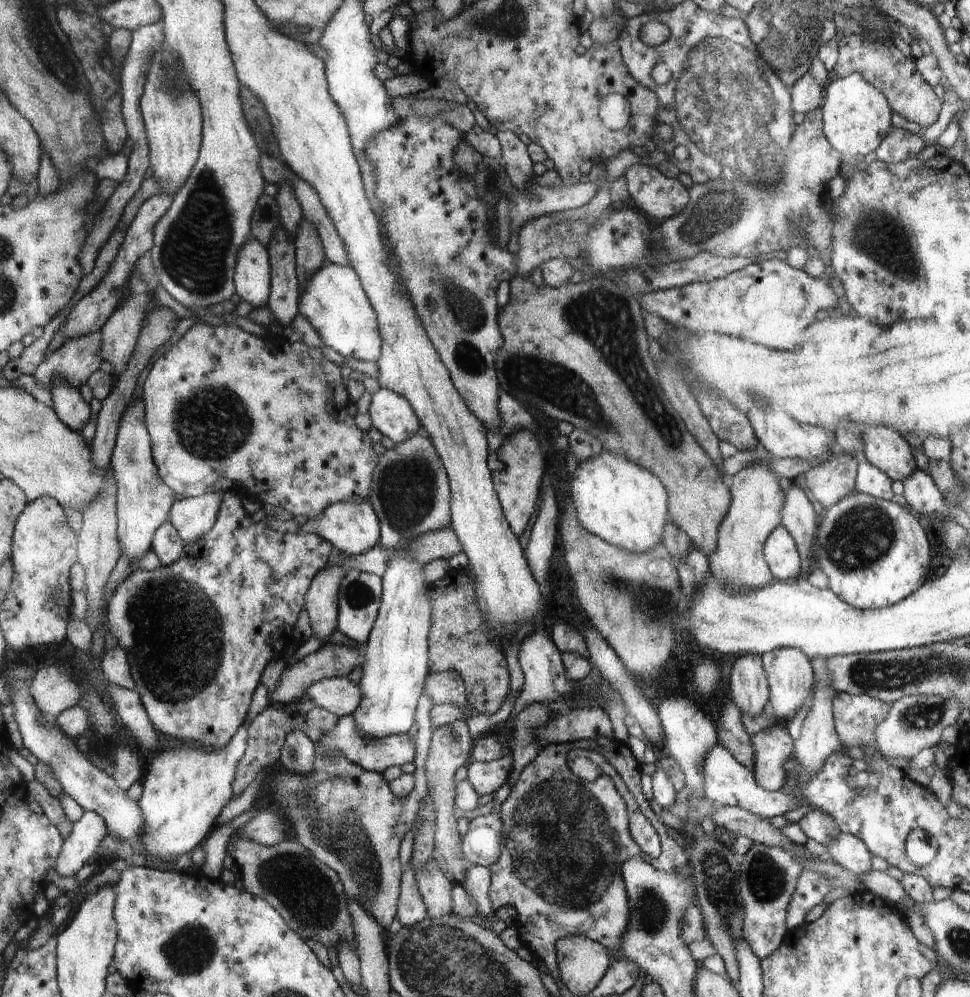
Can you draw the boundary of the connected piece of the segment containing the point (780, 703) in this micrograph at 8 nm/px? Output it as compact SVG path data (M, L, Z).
M780 647L762 656L763 669L771 684L770 712L786 722L792 720L802 706L806 706L813 689L813 668L809 656L799 648Z

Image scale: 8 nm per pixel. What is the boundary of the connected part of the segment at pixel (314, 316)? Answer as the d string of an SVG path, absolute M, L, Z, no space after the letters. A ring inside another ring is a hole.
M323 264L299 289L298 310L317 330L324 345L346 358L375 362L383 344L378 316L365 292L358 273L351 266Z

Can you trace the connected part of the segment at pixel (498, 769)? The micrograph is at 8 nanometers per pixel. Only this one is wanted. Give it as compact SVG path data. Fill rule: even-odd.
M507 750L504 755L492 762L473 760L467 768L467 779L480 796L494 794L508 781L512 767L513 756Z

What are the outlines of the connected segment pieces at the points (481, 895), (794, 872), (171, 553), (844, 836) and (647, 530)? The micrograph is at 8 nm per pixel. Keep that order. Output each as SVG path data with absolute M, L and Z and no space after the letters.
M472 865L468 866L466 880L461 882L466 888L470 900L476 907L477 915L490 920L495 916L495 908L489 899L489 890L491 887L491 872L489 867Z
M754 843L740 865L740 896L743 902L743 940L760 960L778 950L787 934L788 907L805 864L786 849Z
M170 520L164 523L156 533L154 548L164 565L177 563L186 554L186 542L179 530Z
M838 833L827 844L828 857L856 876L871 869L871 852L862 840L850 833Z
M602 450L598 456L579 463L577 471L570 479L569 486L579 523L589 533L635 553L650 551L652 547L656 547L662 542L666 520L670 518L669 496L663 481L660 482L654 473L643 465L630 460L624 454L617 455Z

